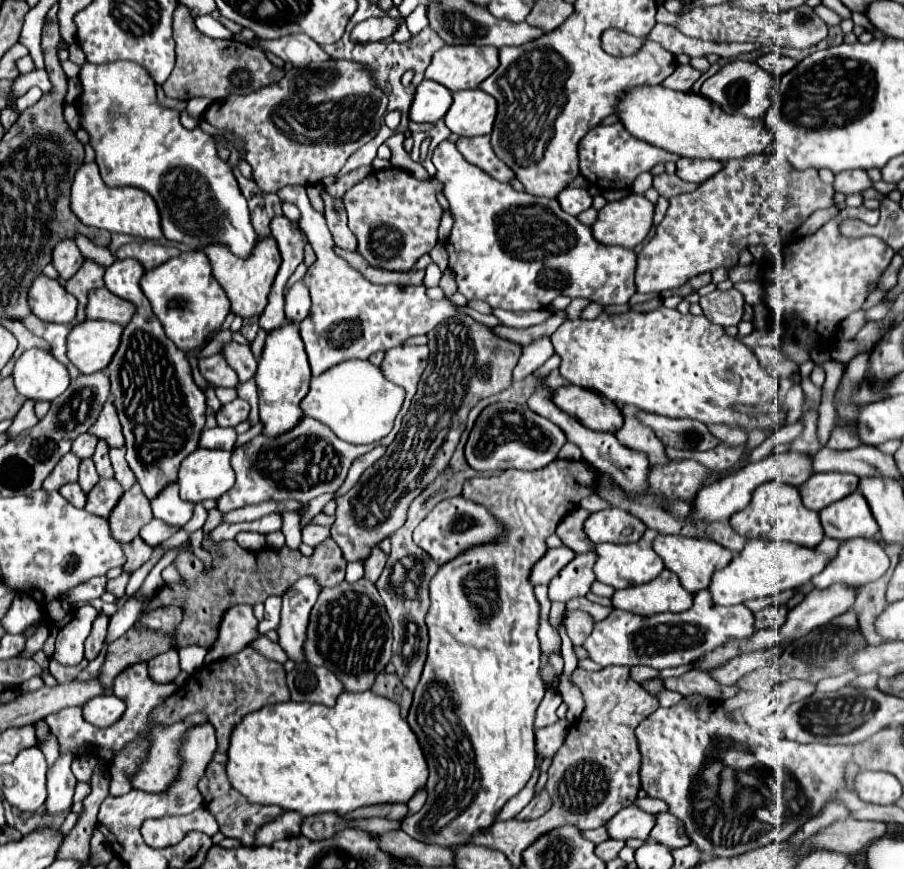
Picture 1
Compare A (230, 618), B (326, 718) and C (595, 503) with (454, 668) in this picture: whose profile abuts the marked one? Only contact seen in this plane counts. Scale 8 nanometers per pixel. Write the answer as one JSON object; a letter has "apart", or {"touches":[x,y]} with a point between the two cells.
{"A":"apart","B":{"touches":[421,750]},"C":{"touches":[587,496]}}

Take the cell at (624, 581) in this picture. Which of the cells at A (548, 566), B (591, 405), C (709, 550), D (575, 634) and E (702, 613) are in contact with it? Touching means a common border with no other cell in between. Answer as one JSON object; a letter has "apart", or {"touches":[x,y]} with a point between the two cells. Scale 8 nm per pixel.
{"A":"apart","B":"apart","C":{"touches":[657,553]},"D":"apart","E":"apart"}

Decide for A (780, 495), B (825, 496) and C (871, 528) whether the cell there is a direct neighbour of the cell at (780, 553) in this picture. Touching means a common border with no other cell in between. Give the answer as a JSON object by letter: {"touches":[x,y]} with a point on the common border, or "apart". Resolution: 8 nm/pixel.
{"A":{"touches":[787,541]},"B":"apart","C":{"touches":[832,538]}}

